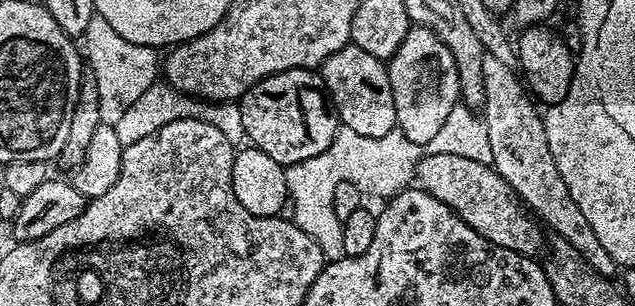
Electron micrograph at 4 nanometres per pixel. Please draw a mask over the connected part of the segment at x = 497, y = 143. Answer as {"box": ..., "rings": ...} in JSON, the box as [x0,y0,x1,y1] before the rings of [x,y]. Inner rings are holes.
{"box":[482,55,618,278],"rings":[[[485,55],[482,62],[482,78],[486,86],[486,98],[482,115],[490,134],[491,165],[516,192],[521,201],[549,229],[552,227],[551,231],[555,235],[570,242],[570,246],[574,246],[574,250],[578,250],[578,254],[582,254],[584,261],[594,266],[598,274],[609,278],[615,277],[615,272],[618,272],[616,260],[610,258],[610,254],[606,254],[606,246],[598,242],[598,234],[594,234],[594,226],[586,222],[586,214],[578,210],[578,202],[574,202],[566,182],[562,182],[562,174],[558,174],[554,154],[550,154],[550,142],[546,142],[541,109],[526,91],[521,77],[515,72],[516,77],[512,71],[514,71],[513,65],[503,64],[498,62],[498,58]]]}

